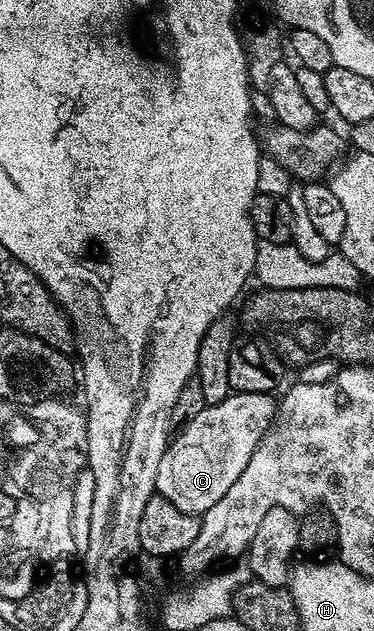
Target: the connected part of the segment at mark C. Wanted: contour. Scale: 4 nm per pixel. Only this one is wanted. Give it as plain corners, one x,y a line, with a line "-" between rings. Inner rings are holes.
230,393
220,403
201,406
196,416
183,424
180,436
173,438
170,445
162,453
162,461
158,461
158,477
156,478
156,494
161,495
174,509
186,515
203,517
222,497
226,497
226,489
242,477
242,469
254,457
258,445
268,434
278,419
278,403
271,394
262,393

